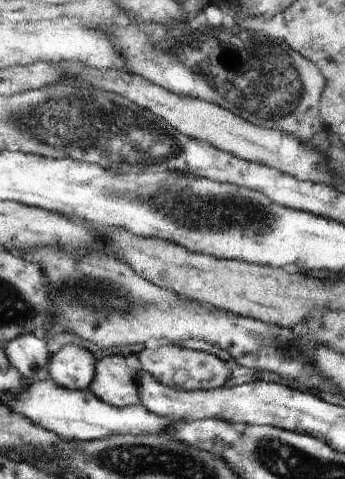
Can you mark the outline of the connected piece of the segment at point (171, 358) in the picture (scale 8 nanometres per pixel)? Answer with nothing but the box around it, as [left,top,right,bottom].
[137,343,231,391]

